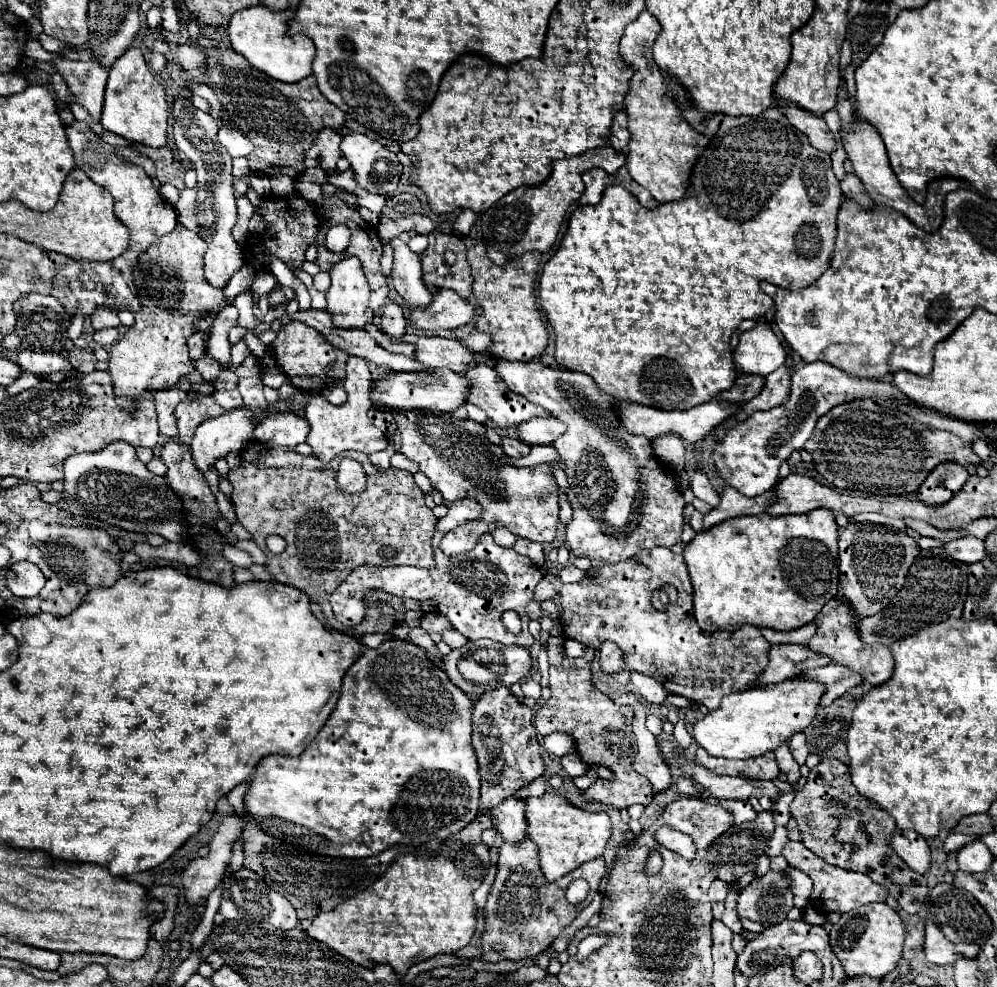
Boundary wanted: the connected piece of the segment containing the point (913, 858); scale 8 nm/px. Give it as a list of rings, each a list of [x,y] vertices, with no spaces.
[[[895,829],[889,839],[891,849],[917,873],[927,873],[929,869],[929,845],[917,831]]]

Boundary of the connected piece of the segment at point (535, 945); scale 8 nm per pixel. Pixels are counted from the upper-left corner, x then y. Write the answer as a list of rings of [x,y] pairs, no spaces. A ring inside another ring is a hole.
[[[525,835],[521,839],[521,843],[503,841],[495,865],[497,865],[497,877],[495,877],[495,883],[491,885],[489,899],[487,899],[487,905],[483,909],[483,917],[485,917],[483,953],[485,955],[481,955],[483,961],[491,961],[491,963],[497,963],[497,961],[503,961],[503,959],[519,961],[519,959],[535,957],[537,953],[549,949],[551,943],[555,941],[555,937],[577,917],[577,913],[583,907],[587,907],[591,903],[593,895],[599,891],[597,889],[599,881],[607,871],[605,859],[597,857],[593,861],[579,865],[575,871],[567,873],[565,877],[549,883],[543,877],[543,871],[541,871],[541,865],[539,865],[539,849],[529,839],[529,835]],[[573,879],[585,879],[591,885],[587,899],[579,905],[571,905],[565,899],[567,885]],[[495,943],[503,943],[505,949],[493,951]]]

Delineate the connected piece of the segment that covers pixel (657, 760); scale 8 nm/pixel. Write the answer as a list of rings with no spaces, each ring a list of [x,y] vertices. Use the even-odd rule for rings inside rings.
[[[623,693],[621,697],[615,699],[617,705],[629,705],[635,711],[635,719],[632,722],[632,730],[635,734],[638,753],[633,761],[633,769],[641,775],[645,775],[655,791],[663,791],[667,789],[673,781],[671,781],[671,773],[669,767],[665,765],[665,761],[661,759],[661,753],[657,749],[656,737],[645,727],[645,709],[643,705],[631,695],[631,693]]]

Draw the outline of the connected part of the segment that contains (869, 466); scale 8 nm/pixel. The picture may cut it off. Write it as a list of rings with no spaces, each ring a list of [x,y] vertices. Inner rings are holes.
[[[849,401],[833,407],[825,413],[805,443],[811,453],[815,469],[837,489],[855,489],[875,495],[901,495],[917,491],[923,479],[933,467],[945,461],[961,465],[981,463],[971,451],[969,443],[963,443],[949,431],[935,431],[927,425],[915,423],[901,411],[891,411],[875,401]]]

